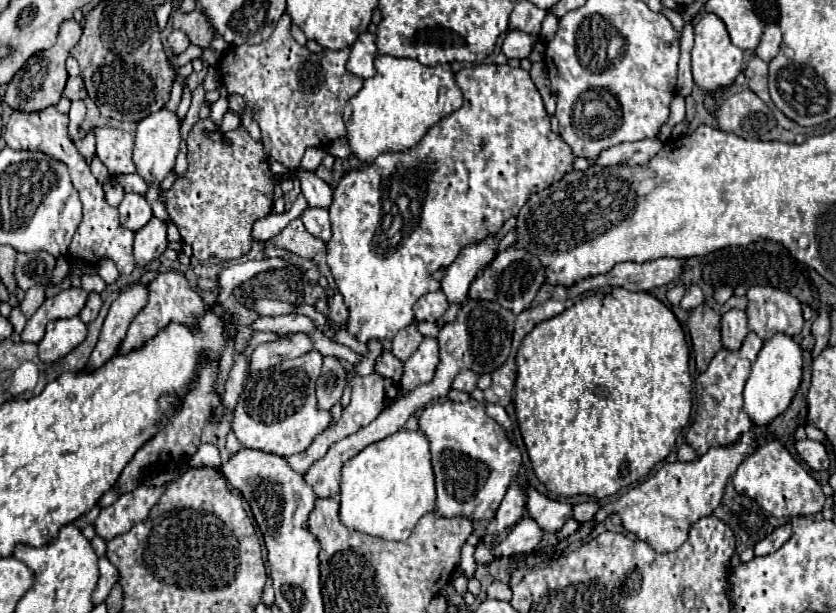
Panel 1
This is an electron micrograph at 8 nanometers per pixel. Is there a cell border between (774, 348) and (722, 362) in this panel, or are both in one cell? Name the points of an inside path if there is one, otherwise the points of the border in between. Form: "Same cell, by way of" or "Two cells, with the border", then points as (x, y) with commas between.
Two cells, with the border (753, 425), (752, 420), (750, 420), (750, 417), (743, 409), (743, 391), (750, 377), (754, 362), (764, 345), (764, 341)

